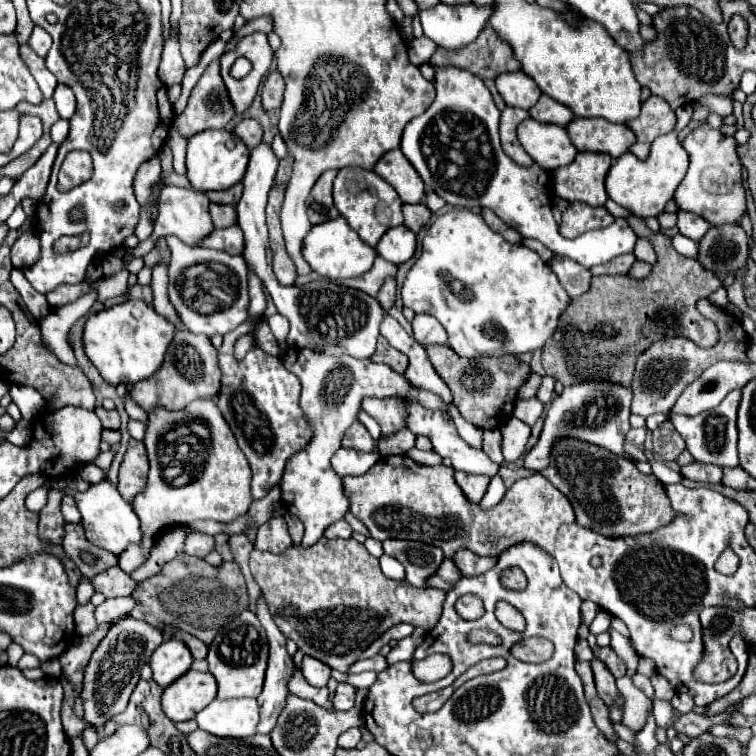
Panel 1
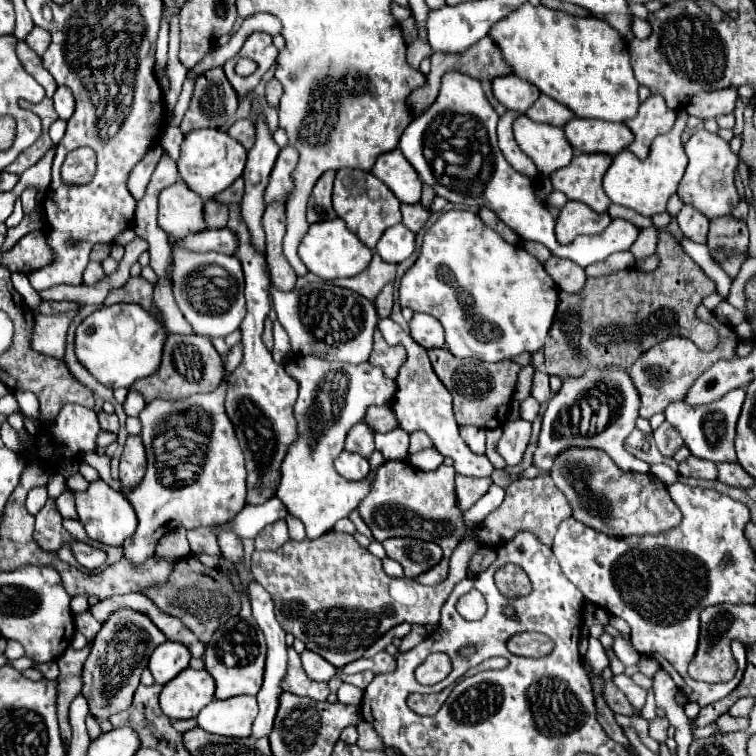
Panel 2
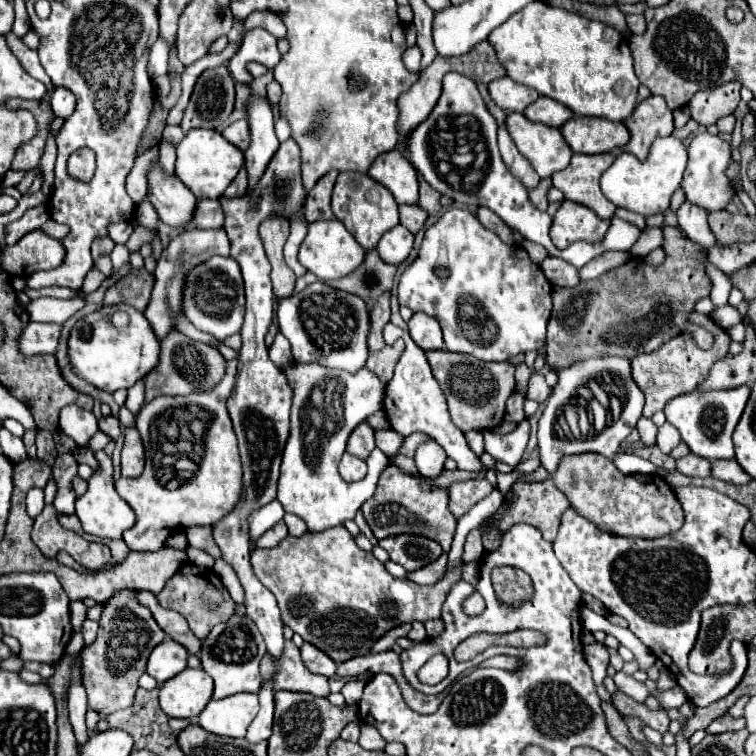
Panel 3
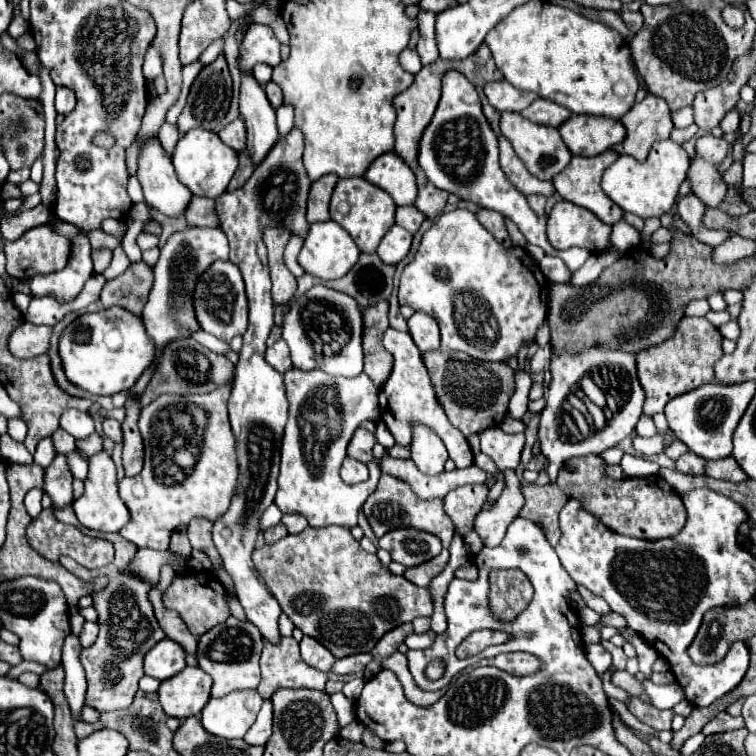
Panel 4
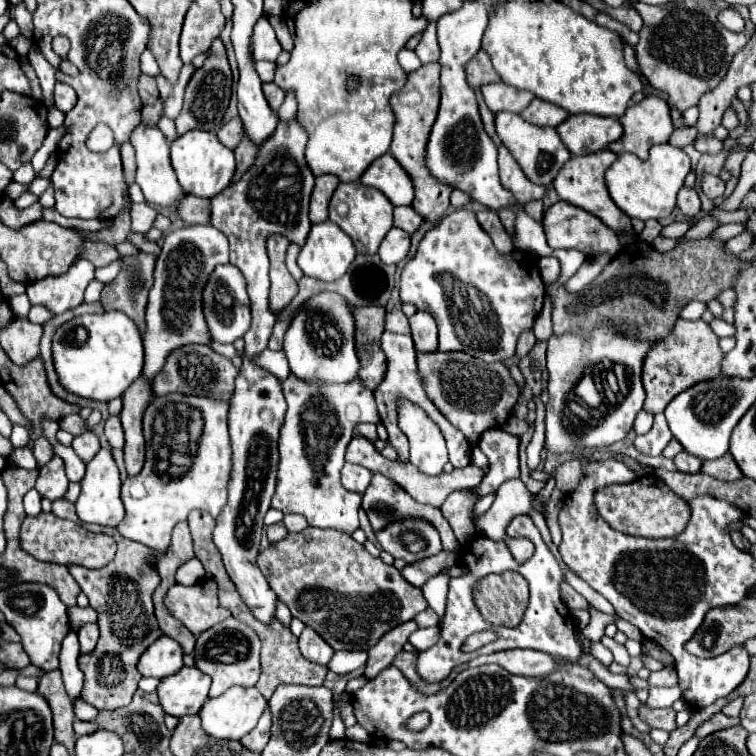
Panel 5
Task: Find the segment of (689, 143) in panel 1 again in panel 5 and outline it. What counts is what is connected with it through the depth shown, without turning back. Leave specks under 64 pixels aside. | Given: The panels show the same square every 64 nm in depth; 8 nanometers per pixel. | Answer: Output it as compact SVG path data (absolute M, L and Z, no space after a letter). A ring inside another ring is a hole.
M704 135L695 140L694 147L701 153L717 154L722 151L723 142L713 135ZM706 174L706 176L704 176L704 184L702 184L702 188L704 188L706 196L712 198L712 200L716 200L718 196L724 194L724 182L722 182L718 176L710 176L710 174Z

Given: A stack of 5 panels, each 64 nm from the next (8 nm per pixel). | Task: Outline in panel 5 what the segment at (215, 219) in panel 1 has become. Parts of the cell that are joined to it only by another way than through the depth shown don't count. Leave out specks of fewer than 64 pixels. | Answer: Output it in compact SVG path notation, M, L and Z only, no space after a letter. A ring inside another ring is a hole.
M186 196L178 202L178 214L186 224L208 224L210 200L198 196Z

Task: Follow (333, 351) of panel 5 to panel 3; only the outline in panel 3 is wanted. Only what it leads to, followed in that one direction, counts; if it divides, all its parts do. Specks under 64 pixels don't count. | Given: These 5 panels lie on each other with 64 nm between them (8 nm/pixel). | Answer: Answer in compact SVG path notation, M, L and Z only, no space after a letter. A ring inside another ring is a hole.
M314 282L300 294L278 300L278 324L280 332L290 340L296 364L316 362L326 368L338 368L354 374L366 362L368 310L354 294L336 290L324 282Z

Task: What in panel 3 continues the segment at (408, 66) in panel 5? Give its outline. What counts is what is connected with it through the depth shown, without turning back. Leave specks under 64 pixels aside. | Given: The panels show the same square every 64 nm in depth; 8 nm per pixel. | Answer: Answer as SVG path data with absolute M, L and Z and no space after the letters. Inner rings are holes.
M412 46L412 48L408 48L406 52L404 52L404 56L402 56L402 60L404 60L404 66L410 70L410 72L420 72L420 58L422 58L422 54L420 54L420 50L418 50L418 46Z

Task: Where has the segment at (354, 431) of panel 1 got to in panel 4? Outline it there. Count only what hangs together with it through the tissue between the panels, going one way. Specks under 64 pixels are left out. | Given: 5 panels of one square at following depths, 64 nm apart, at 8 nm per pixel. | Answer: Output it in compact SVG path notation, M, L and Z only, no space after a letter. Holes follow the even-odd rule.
M358 428L348 444L348 456L358 460L358 462L364 462L364 464L370 464L374 460L374 454L372 454L372 446L374 446L374 434L366 432L364 428Z

